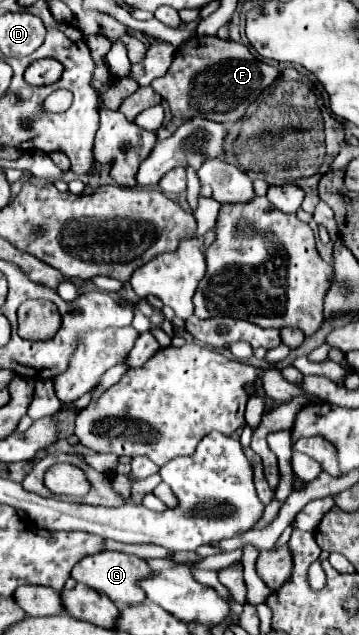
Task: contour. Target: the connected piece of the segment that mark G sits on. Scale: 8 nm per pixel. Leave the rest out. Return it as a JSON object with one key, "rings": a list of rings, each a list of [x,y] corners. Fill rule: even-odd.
{"rings":[[[103,550],[99,554],[89,554],[89,556],[81,558],[73,566],[71,578],[77,582],[83,582],[85,586],[89,586],[89,588],[93,588],[105,596],[109,596],[109,600],[115,602],[117,606],[129,606],[129,604],[145,600],[145,594],[137,584],[141,578],[149,576],[149,572],[151,570],[147,568],[145,560],[141,560],[137,556],[129,556],[129,554],[123,554],[117,550]]]}

